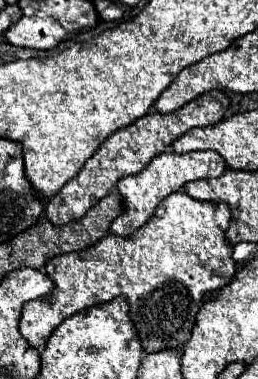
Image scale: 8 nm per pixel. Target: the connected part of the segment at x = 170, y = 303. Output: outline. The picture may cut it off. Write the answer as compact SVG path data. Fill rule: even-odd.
M178 191L160 201L152 219L136 233L128 237L106 235L84 251L50 259L44 269L54 281L54 289L46 297L24 305L20 319L22 337L30 347L42 351L52 331L64 319L82 309L124 297L146 353L166 349L182 353L204 295L228 285L234 277L232 245L224 237L228 223L230 209L224 203L202 203Z

